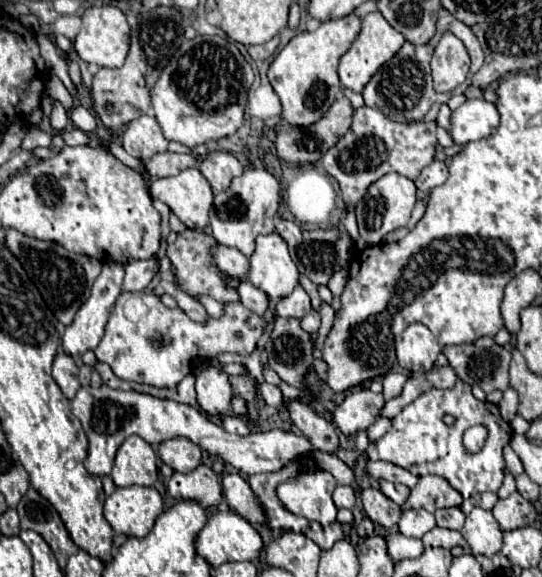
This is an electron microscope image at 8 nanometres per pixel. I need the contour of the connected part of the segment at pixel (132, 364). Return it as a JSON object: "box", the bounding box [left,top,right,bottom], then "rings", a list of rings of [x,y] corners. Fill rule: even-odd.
{"box":[95,291,263,387],"rings":[[[145,291],[121,293],[111,309],[105,335],[95,349],[95,357],[107,363],[119,379],[155,387],[165,387],[169,383],[177,385],[181,377],[187,375],[187,365],[197,369],[203,361],[209,361],[225,351],[249,355],[255,349],[257,339],[263,335],[263,327],[263,317],[241,303],[225,305],[225,315],[221,319],[209,317],[207,325],[199,325],[181,309],[167,309],[157,295]]]}

